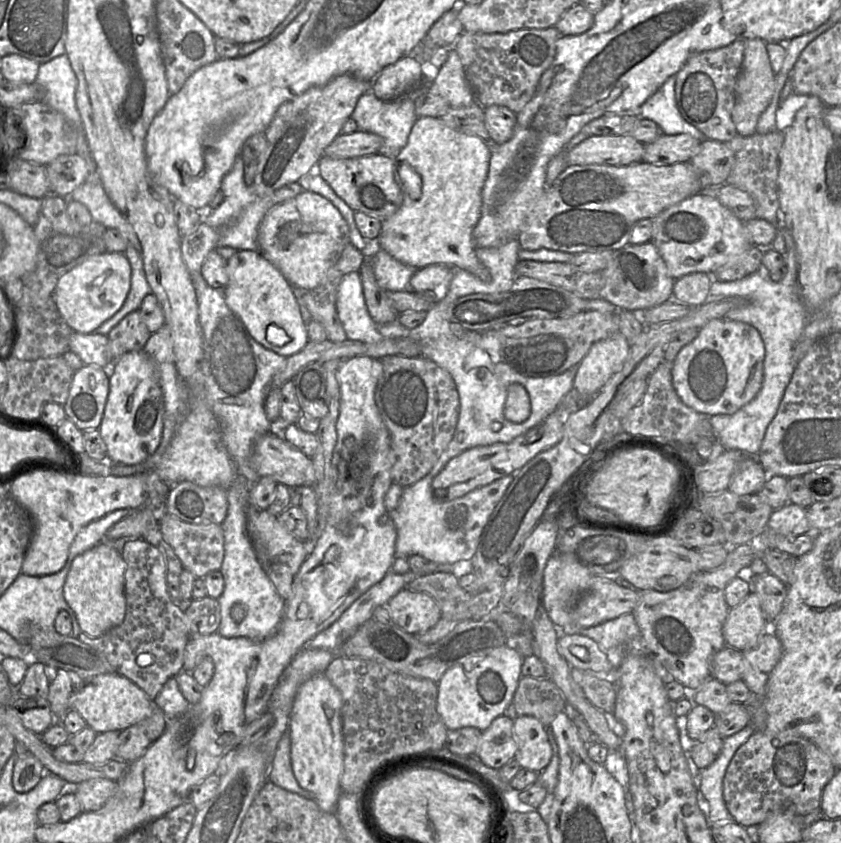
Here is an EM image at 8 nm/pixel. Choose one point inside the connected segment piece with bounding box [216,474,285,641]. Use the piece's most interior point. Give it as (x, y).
(245, 582)

